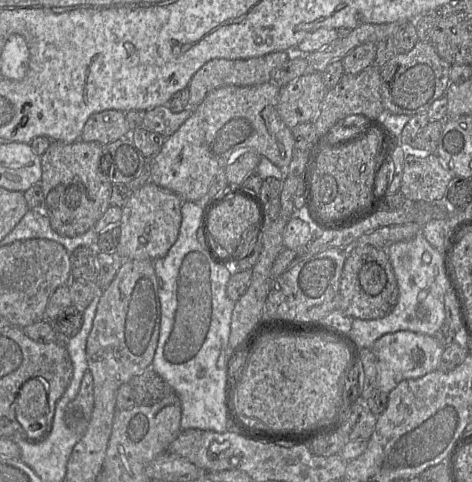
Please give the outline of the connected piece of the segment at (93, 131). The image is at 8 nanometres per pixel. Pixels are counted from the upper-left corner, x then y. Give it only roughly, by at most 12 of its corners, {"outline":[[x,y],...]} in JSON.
{"outline":[[125,113],[92,114],[80,140],[106,145],[129,134]]}

